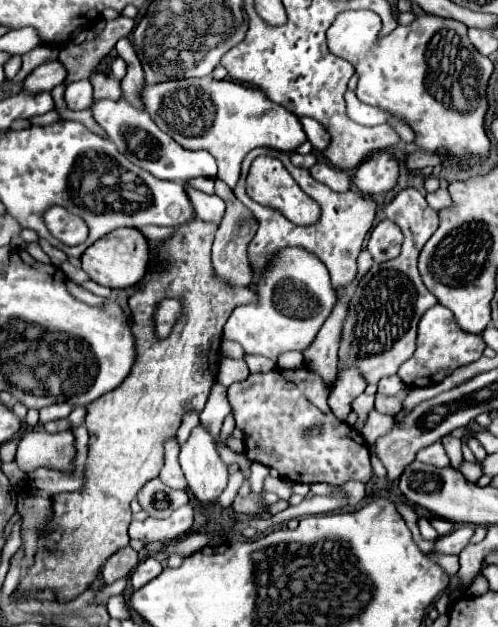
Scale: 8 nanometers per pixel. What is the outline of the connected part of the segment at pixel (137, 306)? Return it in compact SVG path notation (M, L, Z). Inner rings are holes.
M192 220L190 224L182 224L176 232L158 246L158 268L152 270L150 278L134 292L128 300L130 314L134 322L136 336L136 362L130 376L114 390L86 406L86 428L90 434L88 442L88 460L86 460L86 484L78 492L60 492L52 498L52 514L44 528L38 534L38 550L34 554L34 564L24 570L24 578L16 588L18 594L30 594L40 590L52 590L60 602L72 600L98 578L102 564L114 554L114 550L128 544L128 526L132 522L130 502L136 498L138 490L152 478L156 478L164 466L164 444L176 436L184 414L202 412L208 394L216 382L218 366L220 366L220 340L222 328L230 316L230 312L238 304L254 302L254 290L246 286L230 286L226 280L218 278L212 268L210 248L214 242L214 224L206 224L202 220ZM176 298L182 300L184 314L182 320L174 326L174 332L166 340L158 340L152 334L152 310L158 300ZM50 532L60 532L62 540L54 546L44 546L44 538Z

